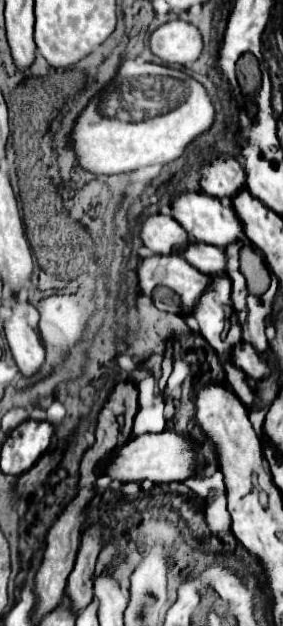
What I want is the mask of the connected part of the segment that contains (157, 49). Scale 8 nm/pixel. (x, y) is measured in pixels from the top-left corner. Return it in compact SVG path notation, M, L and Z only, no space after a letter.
M169 21L149 37L149 49L167 65L191 67L201 55L201 33L185 21Z

